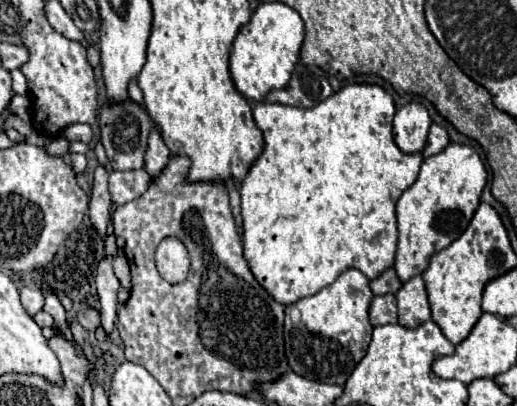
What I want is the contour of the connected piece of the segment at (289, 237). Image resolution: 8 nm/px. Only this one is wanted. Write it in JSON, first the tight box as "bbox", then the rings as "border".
{"bbox":[241,84,423,304],"border":[[[347,84],[333,96],[329,96],[325,102],[317,104],[315,108],[295,108],[295,106],[283,106],[283,104],[271,104],[271,102],[259,102],[253,108],[253,118],[257,128],[265,136],[265,148],[263,154],[255,160],[251,166],[247,178],[241,184],[241,214],[243,214],[243,252],[249,262],[249,268],[253,276],[279,300],[281,304],[293,304],[299,298],[317,294],[345,270],[345,268],[357,268],[361,270],[369,280],[377,278],[381,272],[393,266],[395,262],[395,242],[397,242],[397,220],[395,220],[395,204],[399,196],[417,180],[423,154],[413,152],[405,154],[399,150],[399,146],[393,140],[393,116],[395,116],[395,102],[387,90],[383,90],[377,84]]]}

